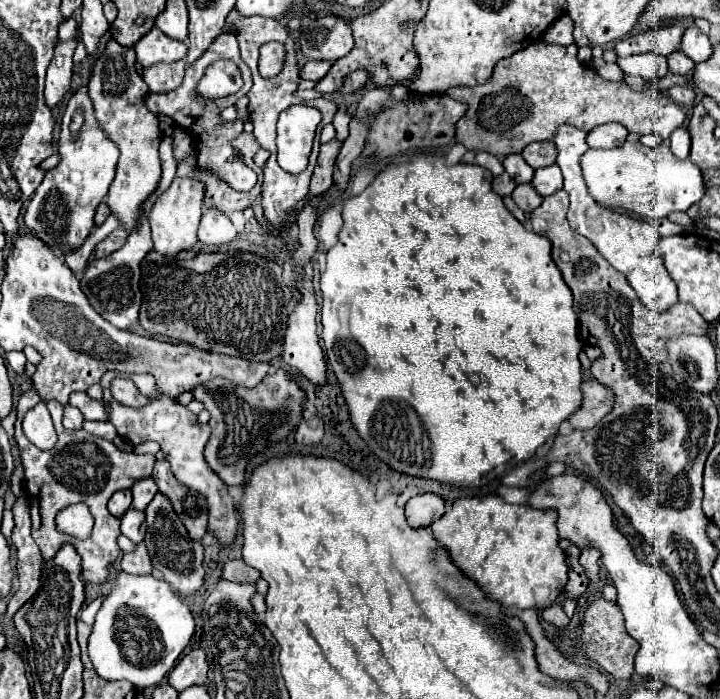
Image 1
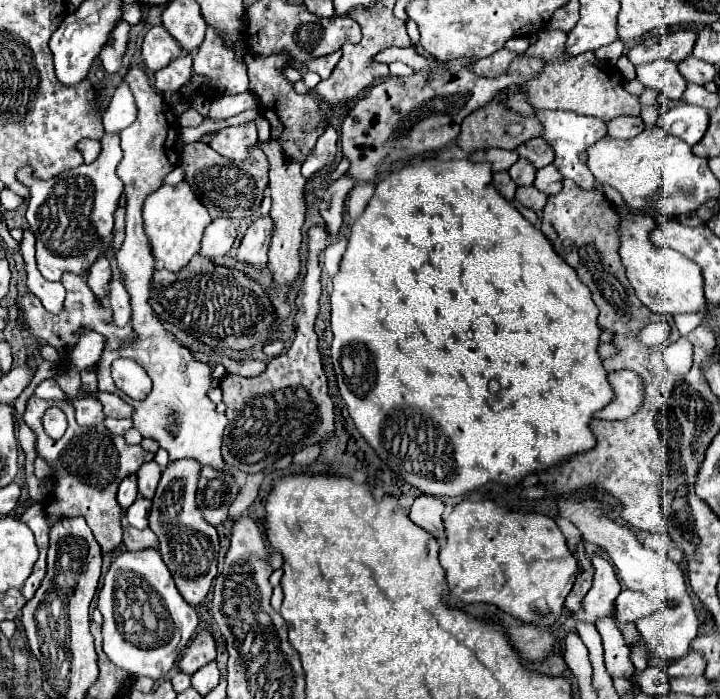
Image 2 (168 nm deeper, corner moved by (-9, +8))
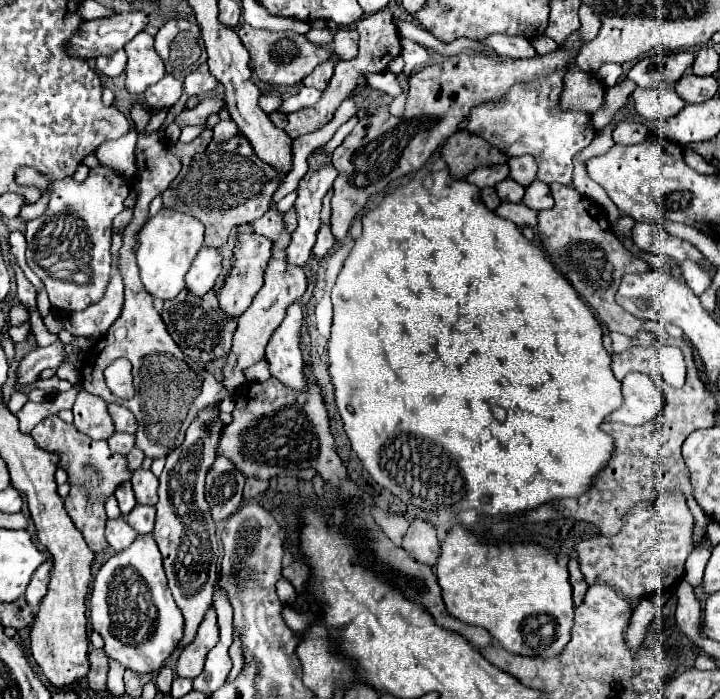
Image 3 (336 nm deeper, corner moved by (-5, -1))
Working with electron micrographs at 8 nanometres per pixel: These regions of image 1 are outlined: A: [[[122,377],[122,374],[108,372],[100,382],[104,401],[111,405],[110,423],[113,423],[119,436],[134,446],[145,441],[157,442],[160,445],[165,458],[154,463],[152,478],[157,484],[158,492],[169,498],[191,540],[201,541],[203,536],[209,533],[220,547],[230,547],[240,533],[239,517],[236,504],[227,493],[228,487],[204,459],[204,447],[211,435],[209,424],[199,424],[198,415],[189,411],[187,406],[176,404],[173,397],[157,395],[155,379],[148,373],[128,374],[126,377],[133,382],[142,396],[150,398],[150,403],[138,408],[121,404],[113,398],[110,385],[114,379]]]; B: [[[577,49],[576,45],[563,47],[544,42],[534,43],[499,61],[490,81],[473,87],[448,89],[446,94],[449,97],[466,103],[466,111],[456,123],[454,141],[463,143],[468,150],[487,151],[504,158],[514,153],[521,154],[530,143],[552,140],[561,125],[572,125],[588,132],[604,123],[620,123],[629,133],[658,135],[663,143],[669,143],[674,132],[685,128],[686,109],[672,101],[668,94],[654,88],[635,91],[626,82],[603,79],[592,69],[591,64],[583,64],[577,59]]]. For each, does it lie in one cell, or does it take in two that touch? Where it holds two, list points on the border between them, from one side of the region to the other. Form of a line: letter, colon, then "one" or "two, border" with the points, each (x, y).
A: two, border (163, 460), (180, 482), (194, 489), (205, 500), (206, 532)
B: one

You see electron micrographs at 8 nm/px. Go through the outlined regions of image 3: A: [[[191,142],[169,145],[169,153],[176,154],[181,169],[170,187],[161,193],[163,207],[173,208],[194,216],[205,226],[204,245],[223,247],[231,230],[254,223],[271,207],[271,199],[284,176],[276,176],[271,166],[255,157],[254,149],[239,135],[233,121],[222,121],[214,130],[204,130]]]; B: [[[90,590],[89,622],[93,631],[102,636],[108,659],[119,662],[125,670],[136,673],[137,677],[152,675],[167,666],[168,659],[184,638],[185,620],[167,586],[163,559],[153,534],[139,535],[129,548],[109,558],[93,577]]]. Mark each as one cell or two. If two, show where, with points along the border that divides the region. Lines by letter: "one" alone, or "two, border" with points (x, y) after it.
A: two, border (213, 131), (212, 139), (217, 144), (239, 135)
B: one

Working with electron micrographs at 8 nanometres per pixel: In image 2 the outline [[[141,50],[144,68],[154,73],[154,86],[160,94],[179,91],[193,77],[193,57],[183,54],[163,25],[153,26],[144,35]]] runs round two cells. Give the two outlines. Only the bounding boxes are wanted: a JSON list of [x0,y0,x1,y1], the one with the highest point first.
[[142,25,183,71],[154,54,193,94]]

